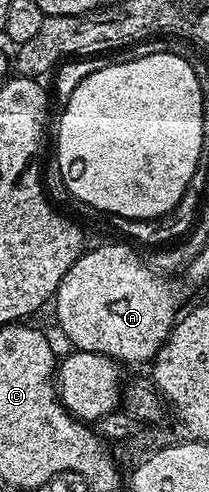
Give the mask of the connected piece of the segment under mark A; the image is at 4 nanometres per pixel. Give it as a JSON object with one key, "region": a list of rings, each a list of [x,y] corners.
{"region":[[[118,242],[122,243],[102,243],[91,251],[83,250],[72,269],[64,273],[52,308],[73,350],[102,353],[122,365],[149,364],[183,310],[182,287],[177,278],[160,275],[149,267],[129,242]]]}

